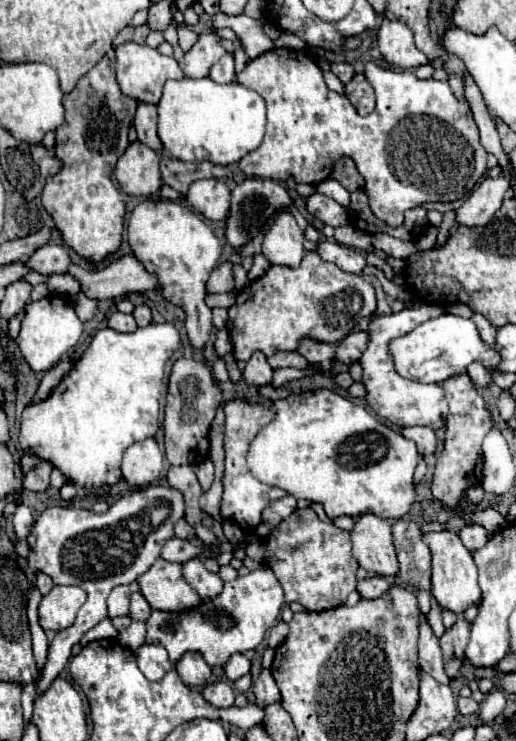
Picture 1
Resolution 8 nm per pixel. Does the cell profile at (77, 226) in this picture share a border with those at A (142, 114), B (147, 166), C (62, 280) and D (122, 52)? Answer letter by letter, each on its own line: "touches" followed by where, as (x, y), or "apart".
A: touches (134, 114)
B: touches (114, 169)
C: apart
D: touches (119, 86)

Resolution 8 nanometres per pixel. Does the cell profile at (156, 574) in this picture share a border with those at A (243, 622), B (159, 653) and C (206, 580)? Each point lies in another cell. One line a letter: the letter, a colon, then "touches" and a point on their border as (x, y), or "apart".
A: touches (177, 611)
B: apart
C: touches (189, 584)

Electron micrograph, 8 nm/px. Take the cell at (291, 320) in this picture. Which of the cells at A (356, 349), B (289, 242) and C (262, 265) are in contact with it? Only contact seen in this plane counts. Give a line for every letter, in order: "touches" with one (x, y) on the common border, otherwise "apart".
A: touches (344, 337)
B: touches (291, 267)
C: touches (262, 275)

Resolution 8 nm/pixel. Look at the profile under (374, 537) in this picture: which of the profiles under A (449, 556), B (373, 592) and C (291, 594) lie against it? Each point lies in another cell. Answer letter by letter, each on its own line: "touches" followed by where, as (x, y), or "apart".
A: apart
B: touches (382, 575)
C: touches (352, 549)

